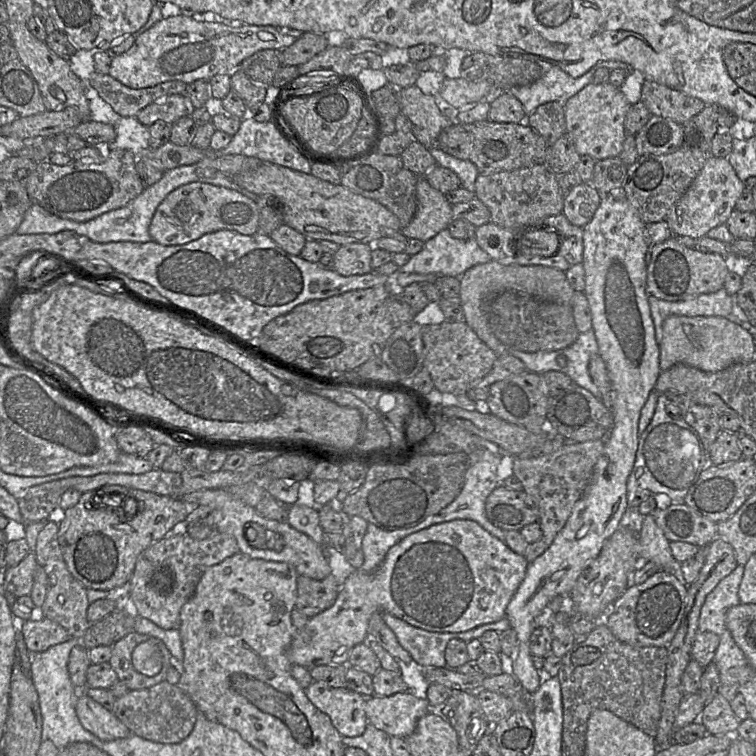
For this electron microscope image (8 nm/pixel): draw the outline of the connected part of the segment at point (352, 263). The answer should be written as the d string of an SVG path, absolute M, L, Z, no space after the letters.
M349 243L340 245L333 255L333 269L343 275L361 275L372 271L372 245Z

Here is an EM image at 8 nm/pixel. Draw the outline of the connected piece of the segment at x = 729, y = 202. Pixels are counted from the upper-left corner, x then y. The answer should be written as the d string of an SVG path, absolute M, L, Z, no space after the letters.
M710 156L665 221L673 236L704 237L709 230L726 223L744 191L744 182L737 176L727 158Z

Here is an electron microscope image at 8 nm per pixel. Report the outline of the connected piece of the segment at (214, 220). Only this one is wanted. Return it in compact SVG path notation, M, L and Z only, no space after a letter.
M202 182L182 185L170 192L157 207L149 226L154 242L164 246L183 245L222 229L244 235L258 232L259 209L247 196L229 188Z

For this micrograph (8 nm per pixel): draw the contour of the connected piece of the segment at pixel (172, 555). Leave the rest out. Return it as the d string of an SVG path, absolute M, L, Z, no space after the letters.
M216 529L203 540L192 538L186 531L176 531L157 541L140 555L129 581L131 598L138 615L163 629L178 629L181 608L194 592L204 572L238 552L236 540Z

